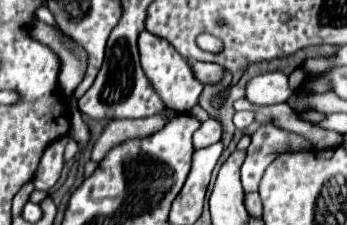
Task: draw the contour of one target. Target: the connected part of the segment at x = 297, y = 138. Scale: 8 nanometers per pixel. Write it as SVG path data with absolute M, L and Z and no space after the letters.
M258 125L252 133L252 143L248 147L248 157L242 165L242 185L244 191L258 191L260 179L266 167L282 153L310 151L312 143L296 133L280 129L276 125Z

